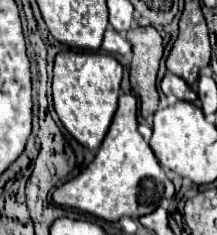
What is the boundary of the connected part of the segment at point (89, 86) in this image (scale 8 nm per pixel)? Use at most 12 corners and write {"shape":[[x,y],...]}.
{"shape":[[59,52],[53,104],[97,150],[123,66],[107,52]]}

